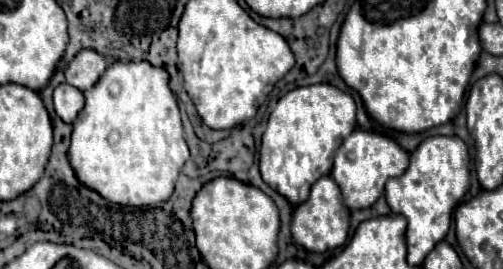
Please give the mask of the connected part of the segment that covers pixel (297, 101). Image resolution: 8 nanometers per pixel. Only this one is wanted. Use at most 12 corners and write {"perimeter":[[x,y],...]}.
{"perimeter":[[329,83],[297,87],[269,115],[263,181],[291,205],[331,173],[357,127]]}

